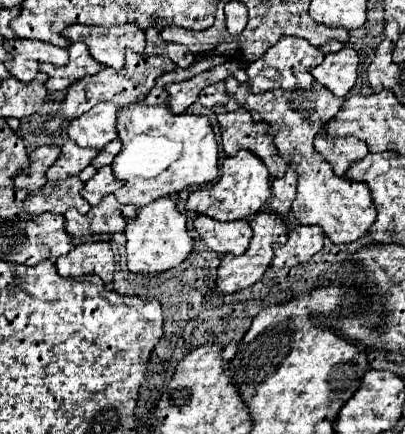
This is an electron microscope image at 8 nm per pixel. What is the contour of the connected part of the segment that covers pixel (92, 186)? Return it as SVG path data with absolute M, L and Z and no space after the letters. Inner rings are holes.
M102 167L96 171L96 175L92 179L88 179L84 183L84 189L82 189L82 197L90 203L90 205L96 205L104 195L108 193L114 193L122 183L116 179L112 167Z

